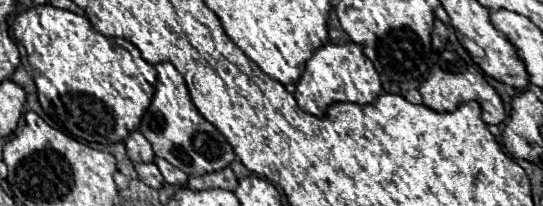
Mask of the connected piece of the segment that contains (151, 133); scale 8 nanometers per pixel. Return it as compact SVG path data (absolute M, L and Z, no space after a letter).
M170 62L156 64L156 72L156 92L140 124L140 132L152 144L154 154L168 160L172 166L180 168L186 174L206 174L230 166L230 162L236 158L232 146L222 136L222 132L198 112L198 108L190 100L182 74Z

